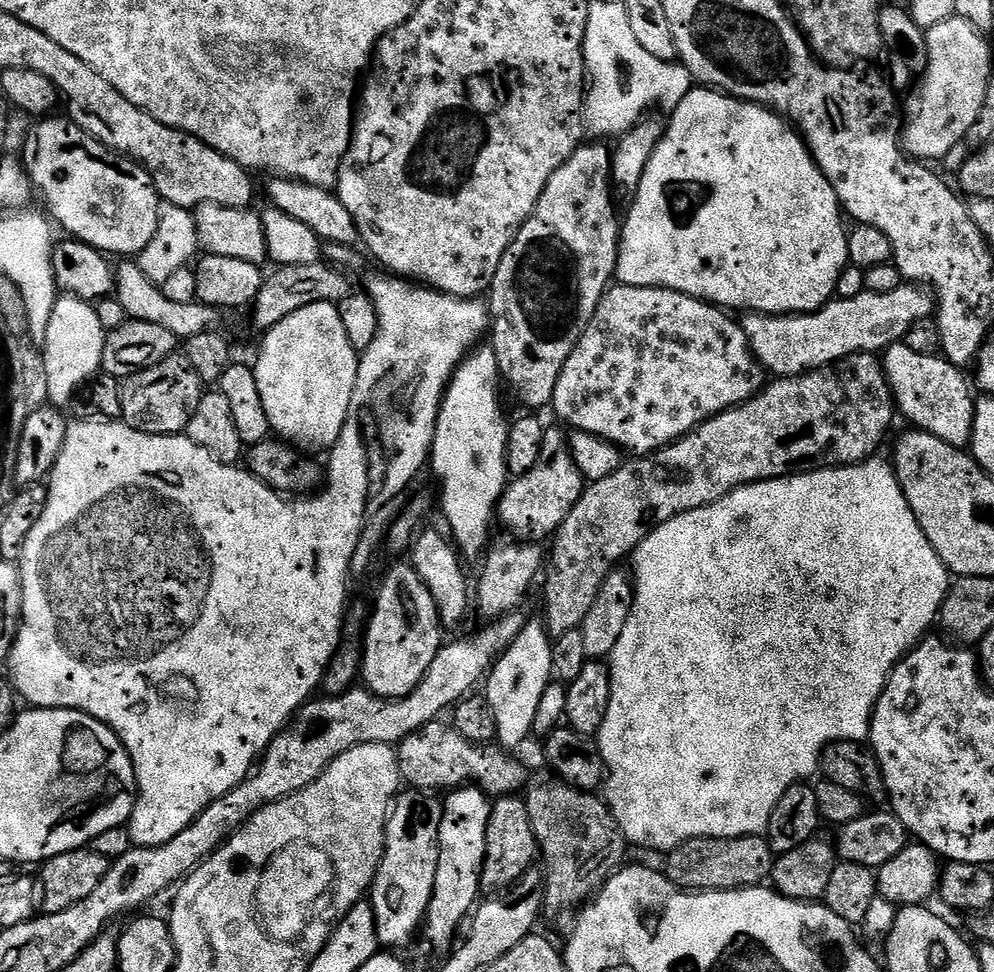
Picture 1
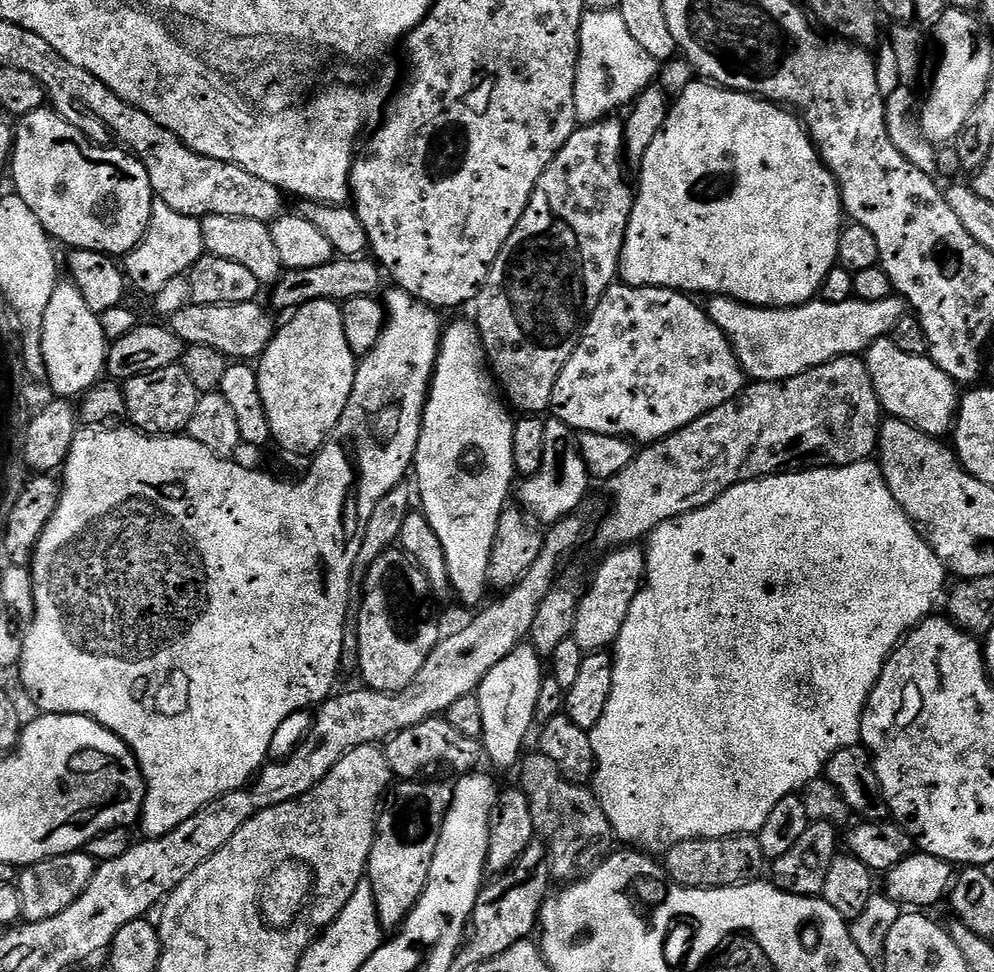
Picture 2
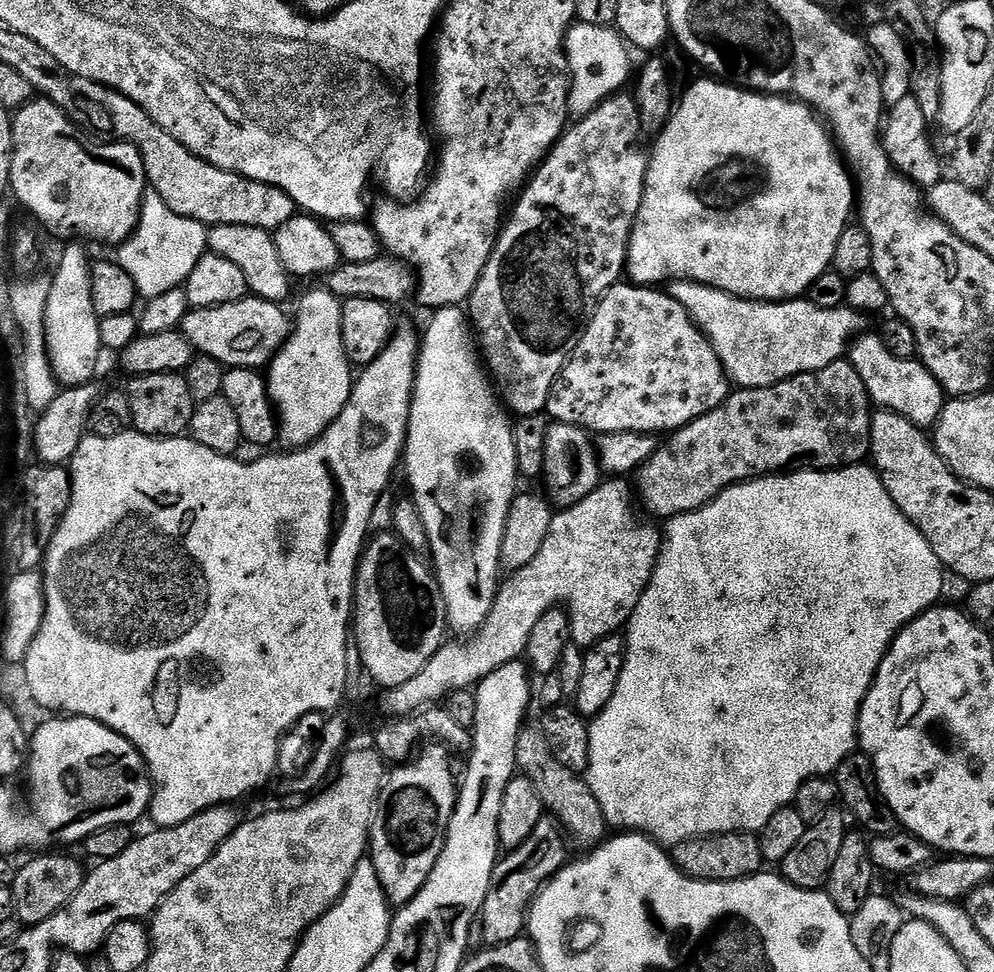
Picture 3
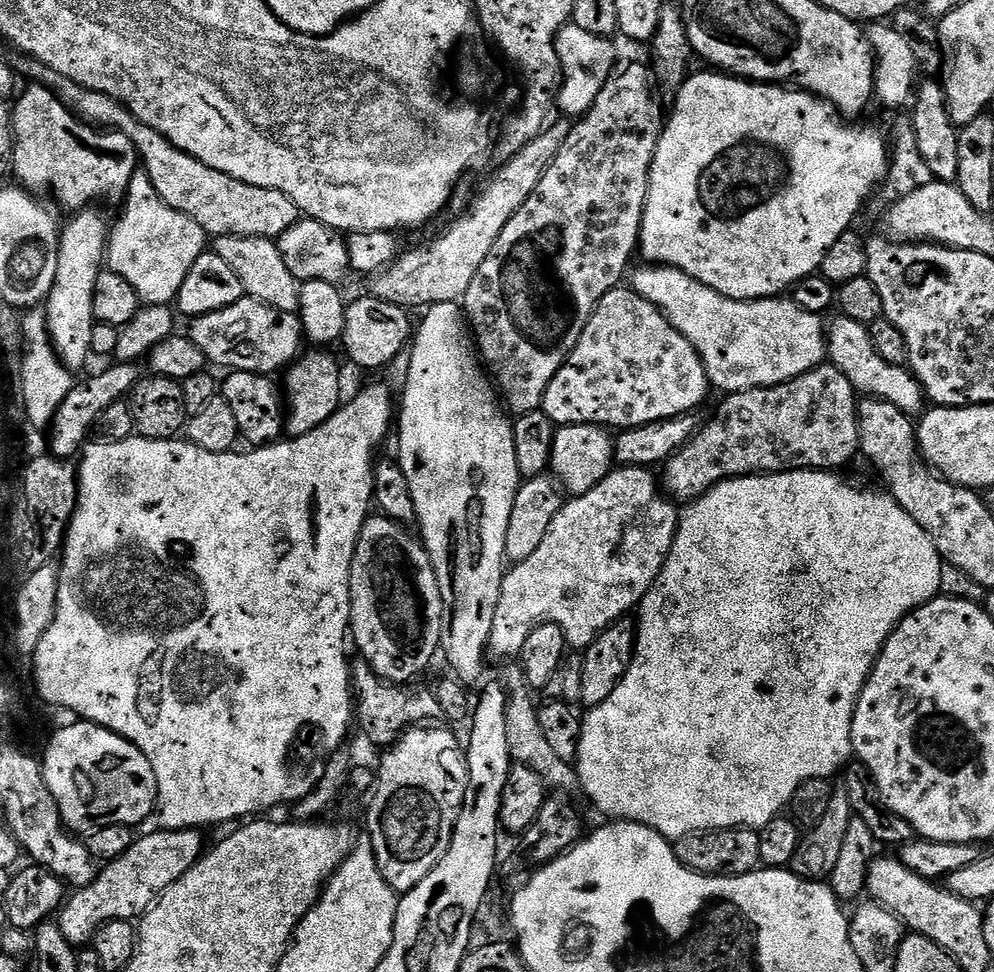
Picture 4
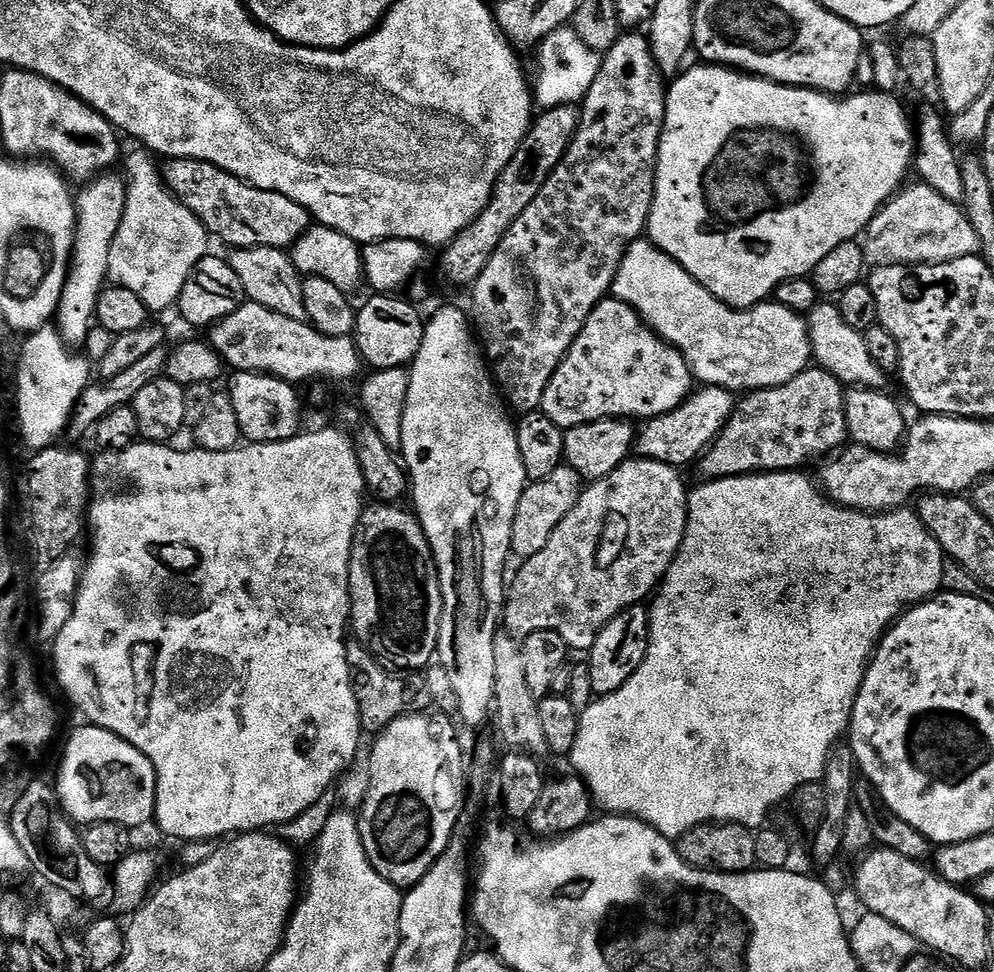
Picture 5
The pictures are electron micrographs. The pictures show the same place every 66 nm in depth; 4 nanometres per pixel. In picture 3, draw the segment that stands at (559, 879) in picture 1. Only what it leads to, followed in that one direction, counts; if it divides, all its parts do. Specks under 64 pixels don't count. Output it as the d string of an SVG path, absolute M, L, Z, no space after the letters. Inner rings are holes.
M526 726L520 732L516 751L516 767L528 777L530 782L534 782L545 809L551 813L557 825L567 833L570 840L570 835L572 835L573 845L576 843L578 847L584 848L580 850L592 850L597 844L604 843L609 835L610 825L602 814L602 806L598 806L598 798L594 798L587 779L566 770L566 766L562 766L562 762L554 758L554 750L550 750L550 742L546 742L544 733L539 727Z

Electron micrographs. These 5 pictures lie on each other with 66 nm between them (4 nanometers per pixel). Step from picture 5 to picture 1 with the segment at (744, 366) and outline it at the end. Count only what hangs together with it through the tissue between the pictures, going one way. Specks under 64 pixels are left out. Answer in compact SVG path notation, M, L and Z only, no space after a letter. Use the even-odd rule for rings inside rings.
M902 286L898 290L890 290L890 294L874 294L865 291L858 298L833 299L824 305L819 312L789 314L787 316L766 316L763 314L748 314L743 317L744 332L752 343L752 353L773 377L800 376L804 372L813 372L816 368L825 368L835 360L853 356L859 352L873 354L883 353L892 344L901 343L904 336L919 320L933 315L934 300L927 291L916 286Z

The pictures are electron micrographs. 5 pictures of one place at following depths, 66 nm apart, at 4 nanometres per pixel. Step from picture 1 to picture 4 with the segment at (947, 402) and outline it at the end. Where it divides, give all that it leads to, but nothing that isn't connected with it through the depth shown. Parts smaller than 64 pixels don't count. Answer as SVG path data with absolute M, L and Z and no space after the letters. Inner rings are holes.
M835 315L831 324L829 323L828 338L828 358L829 361L850 378L850 382L856 387L857 393L865 397L878 400L889 400L898 410L909 414L920 414L925 411L926 397L924 388L918 382L918 378L907 367L899 368L896 364L891 364L884 356L876 353L876 344L872 341L872 336L867 325L854 322L853 319L842 315Z

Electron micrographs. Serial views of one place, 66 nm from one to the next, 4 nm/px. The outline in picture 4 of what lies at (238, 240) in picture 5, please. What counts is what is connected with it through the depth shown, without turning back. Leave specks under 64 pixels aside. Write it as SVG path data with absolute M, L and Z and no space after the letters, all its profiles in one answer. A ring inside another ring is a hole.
M16 54L11 57L10 63L21 77L29 76L29 81L43 84L64 103L70 111L84 124L91 124L94 128L109 132L126 134L134 142L138 153L139 163L143 171L148 173L150 182L154 182L154 190L174 210L186 214L186 218L194 218L198 226L209 237L241 236L242 238L266 238L279 241L290 226L301 219L300 207L282 190L266 190L262 186L250 186L246 182L238 182L238 178L230 178L230 174L222 174L222 170L214 170L198 158L178 150L162 134L150 130L138 118L128 113L124 105L114 98L102 94L98 90L90 90L62 74L52 70L42 62L32 59L31 56Z

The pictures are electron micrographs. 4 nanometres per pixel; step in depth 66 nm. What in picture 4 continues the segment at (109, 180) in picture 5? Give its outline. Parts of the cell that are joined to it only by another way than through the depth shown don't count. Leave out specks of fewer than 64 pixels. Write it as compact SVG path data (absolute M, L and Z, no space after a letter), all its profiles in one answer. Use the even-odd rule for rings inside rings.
M81 210L71 217L72 221L68 225L66 223L63 225L60 233L60 257L58 258L56 286L46 301L48 332L52 335L52 345L56 347L61 362L73 370L79 370L92 356L92 347L90 346L90 334L94 323L92 303L94 302L96 279L106 256L106 245L110 235L109 221L104 221L102 213L92 211L96 210Z

